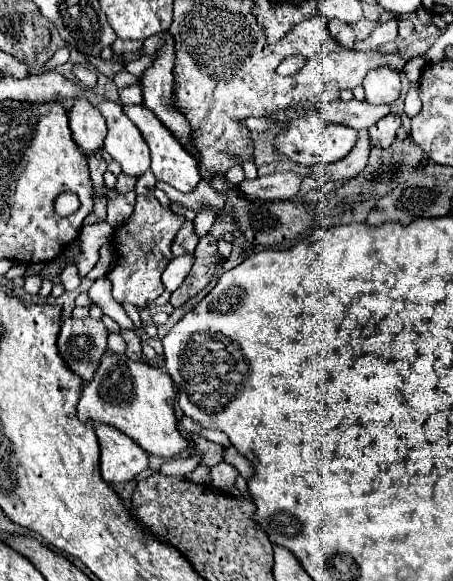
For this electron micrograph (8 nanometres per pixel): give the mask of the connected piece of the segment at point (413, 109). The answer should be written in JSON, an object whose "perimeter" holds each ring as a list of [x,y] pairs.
{"perimeter":[[[412,83],[410,91],[408,91],[408,95],[406,95],[406,107],[404,107],[404,111],[406,111],[406,115],[412,119],[412,117],[416,117],[416,115],[420,113],[420,107],[422,107],[422,103],[420,103],[420,99],[418,99],[418,95],[416,95],[416,83]]]}

